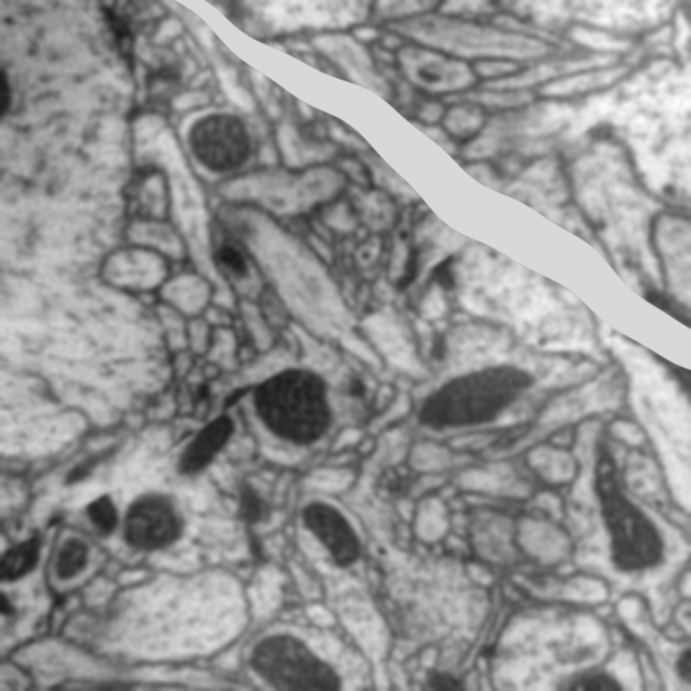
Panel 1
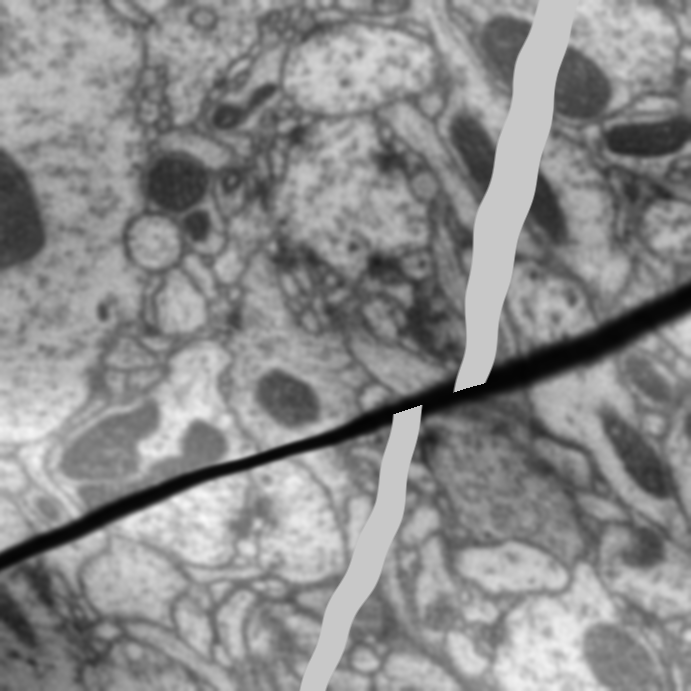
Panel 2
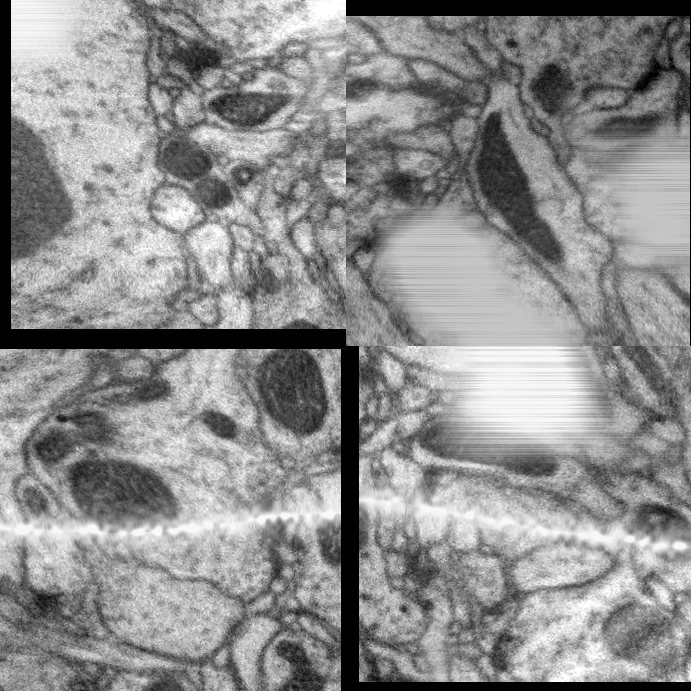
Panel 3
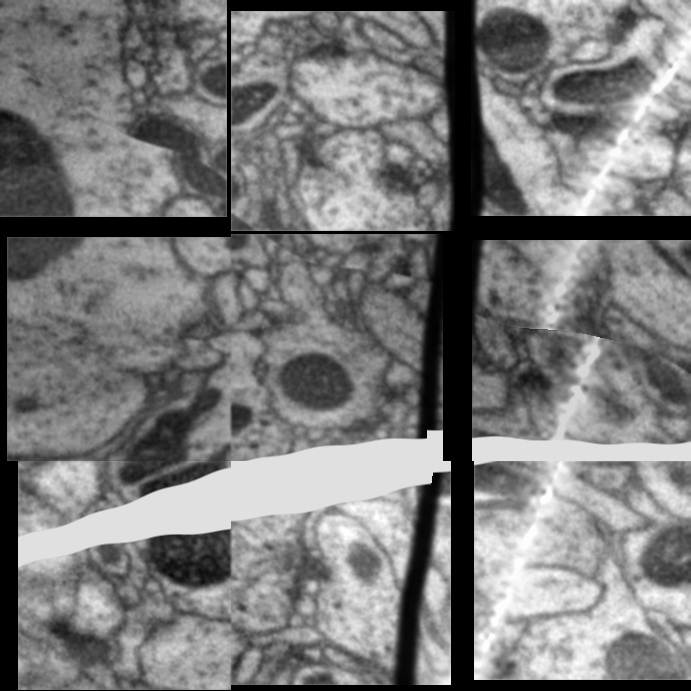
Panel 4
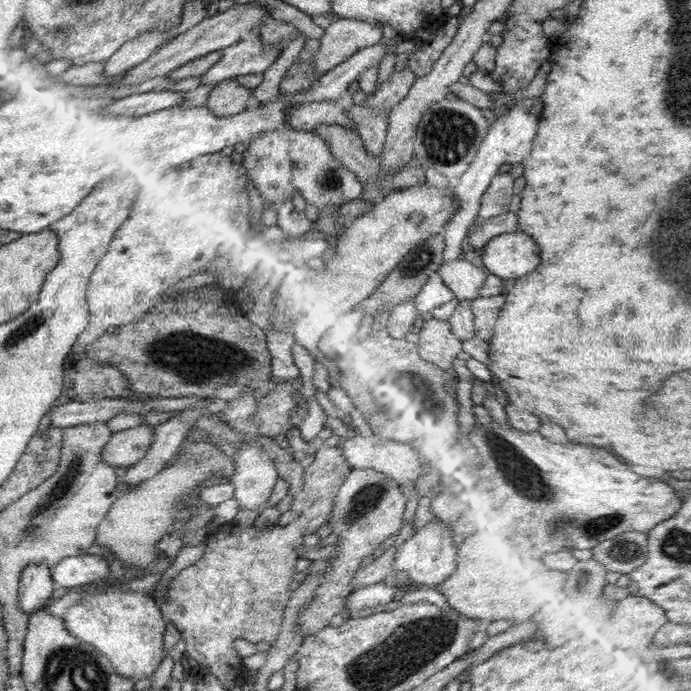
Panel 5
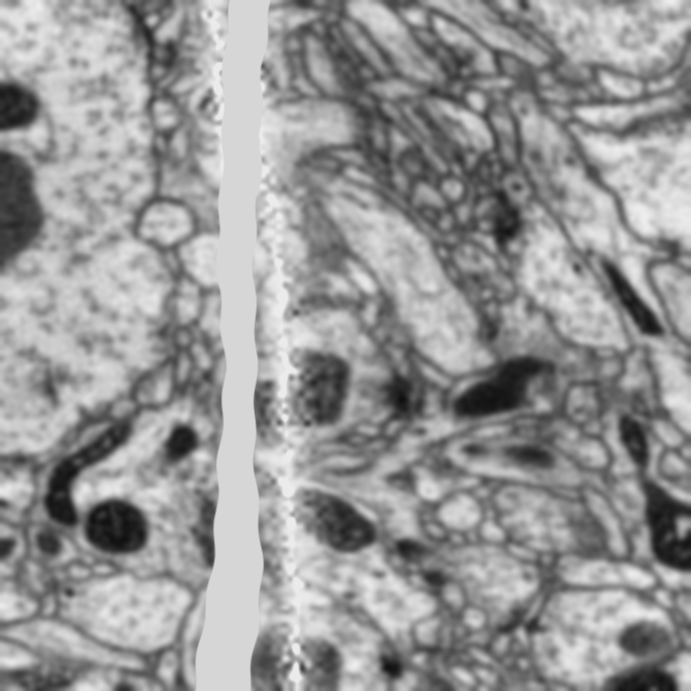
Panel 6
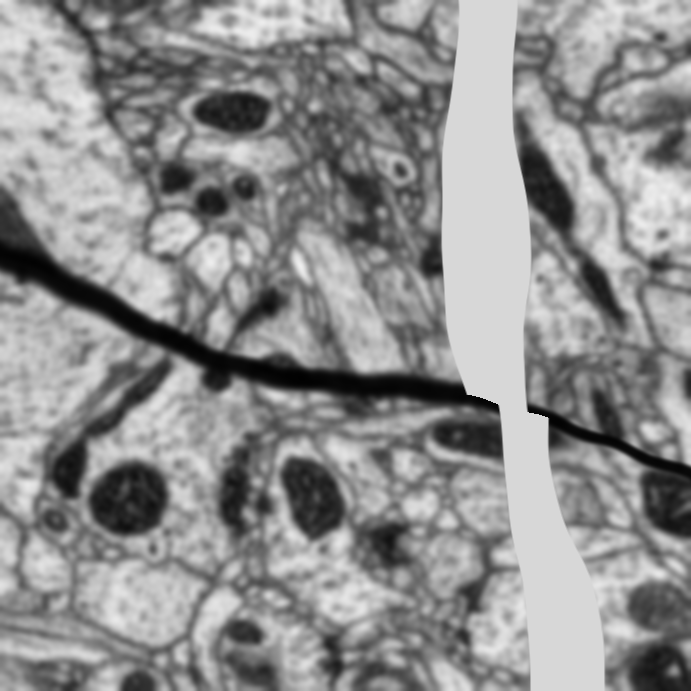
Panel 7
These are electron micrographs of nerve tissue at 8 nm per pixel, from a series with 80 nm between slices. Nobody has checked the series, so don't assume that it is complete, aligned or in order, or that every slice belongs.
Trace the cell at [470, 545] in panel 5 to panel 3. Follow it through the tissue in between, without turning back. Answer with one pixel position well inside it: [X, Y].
[145, 607]

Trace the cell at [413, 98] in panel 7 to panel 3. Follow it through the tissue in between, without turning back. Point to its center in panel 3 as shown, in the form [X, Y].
[429, 74]

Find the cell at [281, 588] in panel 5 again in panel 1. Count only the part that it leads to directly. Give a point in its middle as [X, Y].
[485, 384]

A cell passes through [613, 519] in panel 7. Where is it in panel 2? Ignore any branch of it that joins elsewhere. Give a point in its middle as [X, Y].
[579, 654]

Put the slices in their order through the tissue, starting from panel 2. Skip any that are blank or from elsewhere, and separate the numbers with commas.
2, 4, 3, 7, 6, 1, 5

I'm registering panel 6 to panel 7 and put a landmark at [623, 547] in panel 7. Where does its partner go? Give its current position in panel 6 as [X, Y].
[619, 580]

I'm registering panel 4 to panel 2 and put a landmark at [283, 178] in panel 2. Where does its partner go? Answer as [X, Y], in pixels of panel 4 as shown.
[286, 184]

